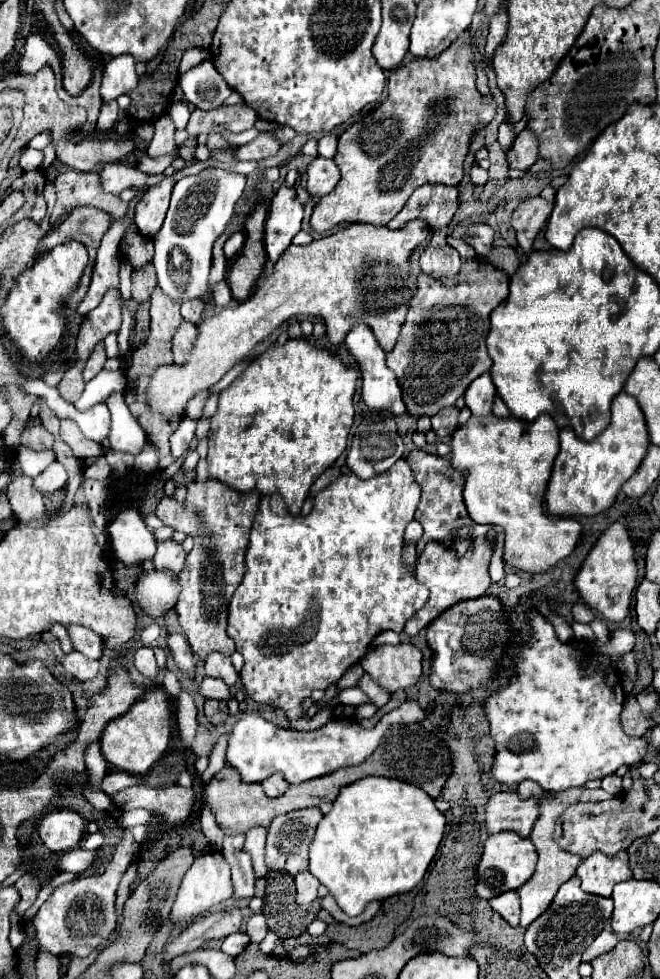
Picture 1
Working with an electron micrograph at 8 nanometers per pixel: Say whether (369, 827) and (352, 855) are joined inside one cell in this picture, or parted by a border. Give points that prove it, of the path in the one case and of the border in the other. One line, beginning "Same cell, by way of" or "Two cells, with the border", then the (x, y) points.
Same cell, by way of (364, 854)

